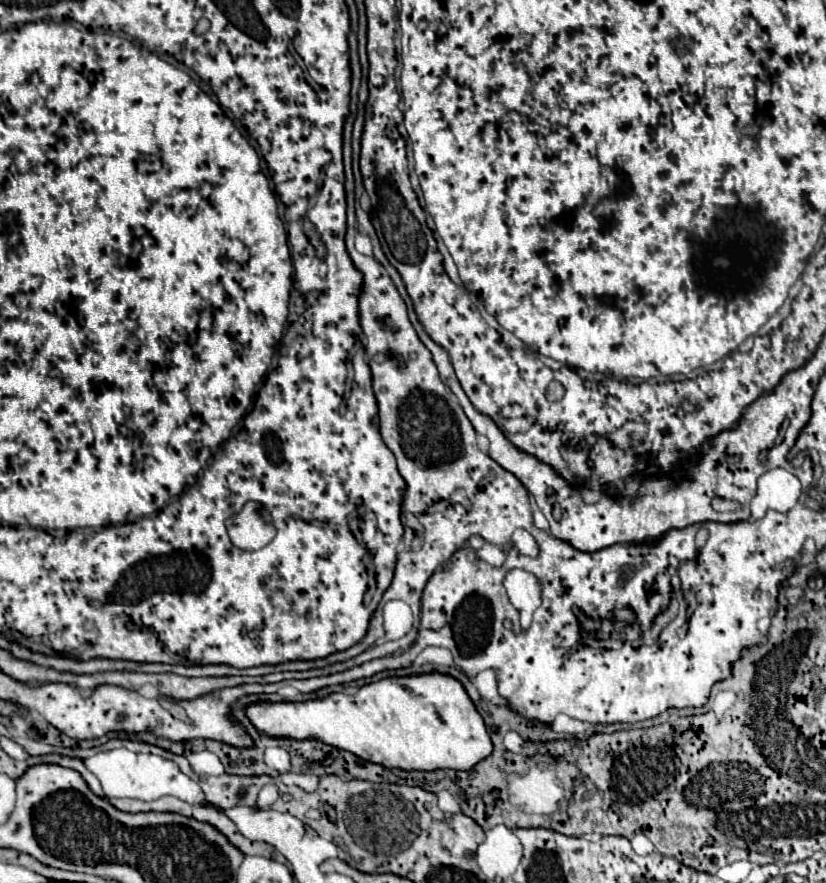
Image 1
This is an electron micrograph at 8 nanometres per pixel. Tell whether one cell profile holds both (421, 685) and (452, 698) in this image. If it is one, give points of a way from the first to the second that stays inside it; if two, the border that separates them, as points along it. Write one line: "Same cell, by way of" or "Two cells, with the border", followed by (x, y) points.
Same cell, by way of (437, 695)

